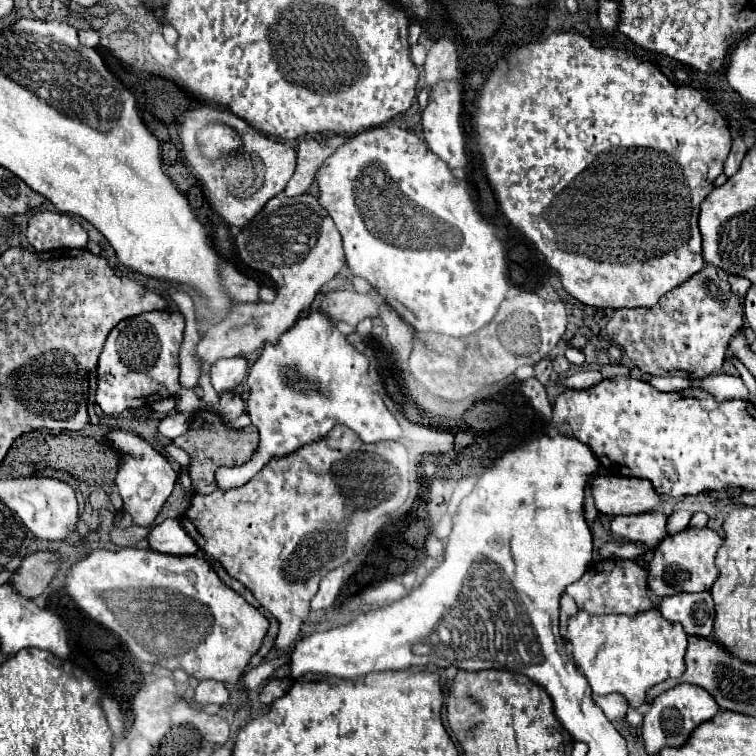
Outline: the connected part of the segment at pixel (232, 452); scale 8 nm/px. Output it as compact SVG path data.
M199 409L195 415L193 415L193 421L191 421L191 427L185 435L177 437L173 441L177 447L185 449L189 455L191 455L191 465L189 465L189 475L191 475L191 485L193 485L193 491L195 493L211 493L217 489L217 483L215 483L215 471L219 467L233 467L233 465L243 465L247 463L257 447L259 447L259 431L249 425L245 429L239 429L239 431L233 431L233 429L227 429L221 421L221 417L213 411L205 411L205 409Z

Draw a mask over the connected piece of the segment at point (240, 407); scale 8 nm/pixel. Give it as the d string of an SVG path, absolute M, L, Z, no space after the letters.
M223 393L221 397L221 407L219 413L225 419L237 419L245 411L245 403L237 393Z

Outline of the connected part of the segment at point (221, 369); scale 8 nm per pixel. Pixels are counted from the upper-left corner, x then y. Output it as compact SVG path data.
M229 357L229 359L219 359L211 367L211 385L217 393L223 391L233 391L243 377L247 375L249 363L245 357Z

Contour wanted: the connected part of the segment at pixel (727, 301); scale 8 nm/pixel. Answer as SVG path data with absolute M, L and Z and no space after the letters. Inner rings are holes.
M705 265L691 279L673 287L653 307L617 309L607 323L609 339L627 353L631 365L657 377L705 379L721 371L731 337L743 329L745 313L727 277Z

